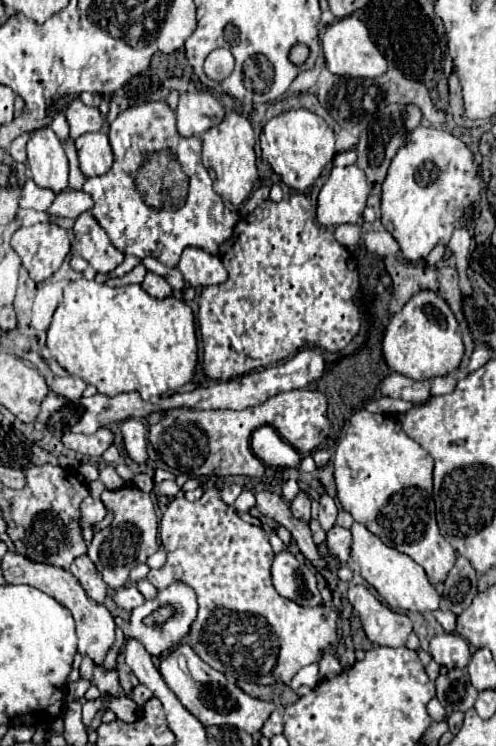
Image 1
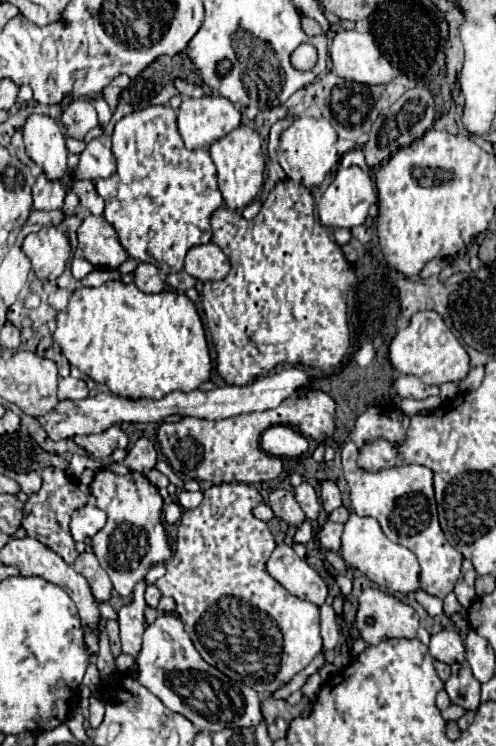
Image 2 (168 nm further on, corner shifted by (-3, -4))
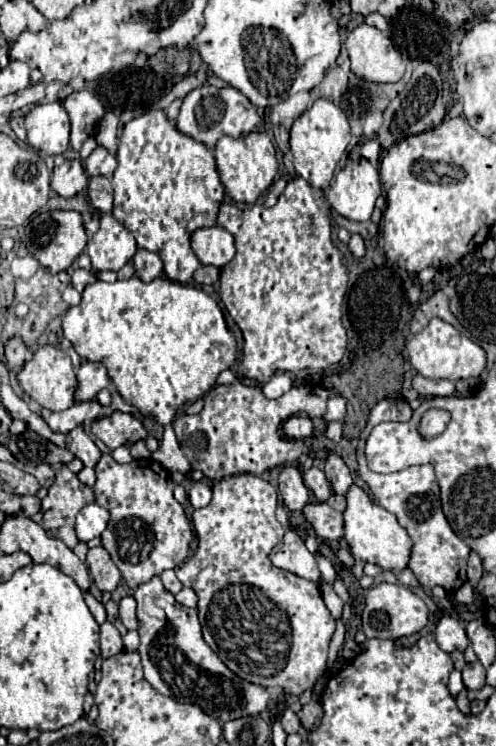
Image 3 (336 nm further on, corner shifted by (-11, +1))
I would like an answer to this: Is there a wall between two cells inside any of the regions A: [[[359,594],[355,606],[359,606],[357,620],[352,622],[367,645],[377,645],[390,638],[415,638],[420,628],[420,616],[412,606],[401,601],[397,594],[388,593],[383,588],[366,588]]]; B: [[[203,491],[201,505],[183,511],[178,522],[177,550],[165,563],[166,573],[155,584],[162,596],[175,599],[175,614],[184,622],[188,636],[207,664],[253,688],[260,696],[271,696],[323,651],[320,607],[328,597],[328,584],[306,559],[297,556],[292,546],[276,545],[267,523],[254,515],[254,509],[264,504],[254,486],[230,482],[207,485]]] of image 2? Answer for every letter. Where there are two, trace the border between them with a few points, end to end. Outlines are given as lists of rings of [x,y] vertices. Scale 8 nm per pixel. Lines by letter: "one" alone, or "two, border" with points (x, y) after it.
A: one
B: two, border (276, 545), (266, 560), (266, 571), (290, 593), (306, 599), (319, 607)

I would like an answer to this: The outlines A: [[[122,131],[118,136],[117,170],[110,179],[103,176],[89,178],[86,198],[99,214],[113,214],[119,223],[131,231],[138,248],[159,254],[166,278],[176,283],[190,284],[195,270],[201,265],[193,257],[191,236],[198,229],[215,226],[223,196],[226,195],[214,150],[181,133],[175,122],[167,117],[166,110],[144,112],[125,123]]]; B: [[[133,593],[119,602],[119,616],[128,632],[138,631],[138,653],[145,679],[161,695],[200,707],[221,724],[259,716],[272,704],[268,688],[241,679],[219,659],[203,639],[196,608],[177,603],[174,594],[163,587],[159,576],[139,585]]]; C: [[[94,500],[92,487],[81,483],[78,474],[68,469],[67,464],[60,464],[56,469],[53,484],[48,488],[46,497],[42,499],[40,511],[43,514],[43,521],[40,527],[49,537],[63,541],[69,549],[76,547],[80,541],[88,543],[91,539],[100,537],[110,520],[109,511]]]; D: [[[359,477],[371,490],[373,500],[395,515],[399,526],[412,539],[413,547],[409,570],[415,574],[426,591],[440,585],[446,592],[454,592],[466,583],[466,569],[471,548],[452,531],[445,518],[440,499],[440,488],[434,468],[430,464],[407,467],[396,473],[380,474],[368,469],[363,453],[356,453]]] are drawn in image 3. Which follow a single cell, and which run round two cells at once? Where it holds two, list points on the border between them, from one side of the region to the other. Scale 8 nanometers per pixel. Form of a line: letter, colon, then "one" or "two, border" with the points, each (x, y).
A: two, border (110, 179), (113, 192), (112, 213)
B: two, border (132, 595), (136, 605), (136, 616), (140, 622), (138, 632)
C: two, border (93, 502), (90, 501), (75, 516), (74, 530), (79, 541)
D: one

